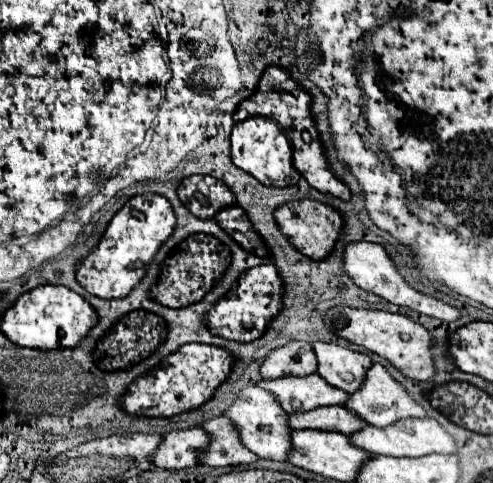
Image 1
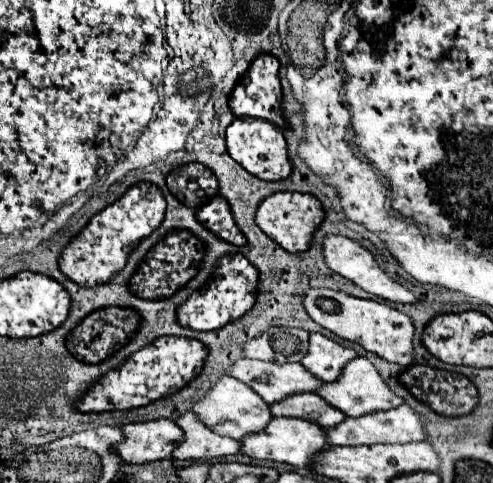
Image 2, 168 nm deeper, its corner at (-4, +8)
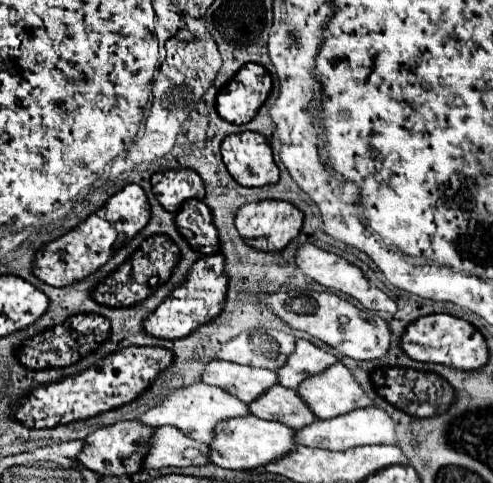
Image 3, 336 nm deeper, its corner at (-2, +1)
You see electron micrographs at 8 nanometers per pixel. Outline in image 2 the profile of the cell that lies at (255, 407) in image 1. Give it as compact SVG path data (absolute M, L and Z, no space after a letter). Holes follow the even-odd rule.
M221 376L215 382L215 388L207 390L207 394L203 394L195 404L191 404L189 410L195 416L199 416L199 420L207 424L207 428L211 428L221 436L229 436L233 440L241 440L243 436L253 432L261 432L267 426L267 422L273 418L269 412L269 404L265 404L263 398L257 392L253 392L247 384L231 376Z

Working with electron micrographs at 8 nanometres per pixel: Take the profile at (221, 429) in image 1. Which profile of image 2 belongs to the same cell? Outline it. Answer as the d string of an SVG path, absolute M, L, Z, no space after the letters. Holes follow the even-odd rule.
M185 412L175 418L183 430L183 440L175 446L173 458L177 460L211 460L227 454L239 454L239 442L211 432L193 412Z

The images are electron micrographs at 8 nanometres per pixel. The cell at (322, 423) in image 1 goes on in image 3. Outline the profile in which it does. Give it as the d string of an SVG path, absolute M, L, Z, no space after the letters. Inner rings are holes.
M277 385L273 391L265 391L265 395L261 395L257 403L251 403L249 409L251 409L251 415L259 419L279 421L293 429L303 429L317 421L315 413L299 397L299 393L283 385Z

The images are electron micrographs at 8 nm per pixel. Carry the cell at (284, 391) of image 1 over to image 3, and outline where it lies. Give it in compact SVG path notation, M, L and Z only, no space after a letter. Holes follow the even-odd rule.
M213 359L207 365L201 381L209 385L217 385L245 403L253 403L267 389L279 385L279 375L277 371L271 369L259 369L259 367Z

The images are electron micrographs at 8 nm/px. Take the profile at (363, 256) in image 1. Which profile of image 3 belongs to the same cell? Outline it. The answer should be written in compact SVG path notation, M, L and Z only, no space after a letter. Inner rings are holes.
M305 243L305 245L299 247L299 251L295 255L295 261L303 269L303 273L309 275L311 279L315 279L317 283L355 297L363 307L367 307L371 311L385 311L385 313L391 313L391 315L397 311L397 303L391 297L387 297L381 289L371 285L357 265L349 263L347 259L343 259L343 257L339 257L335 253L329 253L329 251L323 251L323 249L319 249L319 247L311 245L311 243Z

